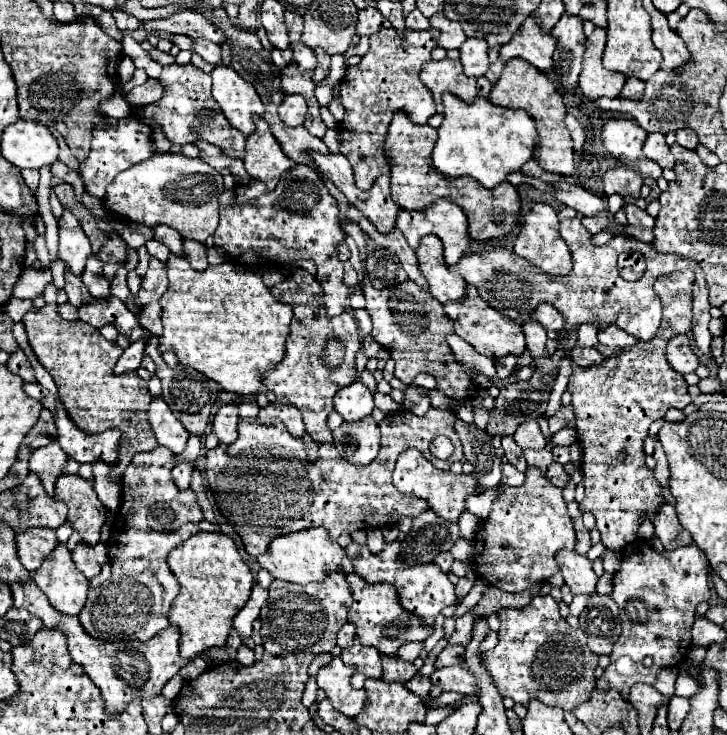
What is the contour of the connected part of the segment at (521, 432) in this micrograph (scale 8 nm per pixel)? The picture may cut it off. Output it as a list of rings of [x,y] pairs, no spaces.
[[[530,419],[526,423],[522,423],[516,433],[514,433],[514,441],[526,449],[526,447],[532,447],[532,449],[544,449],[546,441],[542,437],[542,431],[538,427],[538,421],[536,419]]]

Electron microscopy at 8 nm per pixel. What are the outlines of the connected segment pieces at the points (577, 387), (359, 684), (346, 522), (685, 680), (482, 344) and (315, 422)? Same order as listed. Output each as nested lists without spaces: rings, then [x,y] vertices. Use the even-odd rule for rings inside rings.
[[[692,269],[660,275],[656,279],[656,293],[670,295],[670,311],[666,311],[668,319],[662,321],[656,337],[640,341],[618,357],[608,357],[600,367],[582,369],[574,365],[568,383],[576,411],[578,443],[582,447],[580,469],[586,495],[578,507],[596,517],[596,529],[606,549],[622,549],[632,543],[640,527],[640,517],[652,517],[664,503],[662,487],[644,463],[642,443],[648,437],[648,427],[656,419],[662,419],[670,407],[684,409],[692,403],[684,377],[668,365],[664,349],[670,337],[690,331],[694,281]],[[620,453],[626,455],[624,463],[618,461]]]
[[[354,639],[354,645],[350,649],[344,649],[340,657],[346,665],[356,667],[356,673],[352,675],[354,689],[362,689],[366,679],[382,679],[380,653],[374,647],[362,647],[360,641]]]
[[[430,407],[430,411],[424,417],[416,417],[410,411],[388,413],[380,423],[382,449],[380,449],[378,457],[370,465],[358,466],[344,460],[319,458],[313,462],[308,461],[306,449],[302,449],[302,439],[292,437],[286,431],[284,423],[260,423],[256,417],[250,421],[242,419],[238,425],[238,439],[232,445],[218,445],[216,449],[208,451],[206,477],[210,481],[210,487],[212,487],[212,493],[214,493],[220,513],[228,519],[228,523],[242,537],[242,543],[244,543],[248,555],[252,555],[252,557],[262,555],[272,539],[276,539],[284,533],[310,529],[310,527],[326,527],[330,533],[330,539],[336,541],[340,537],[340,533],[344,533],[344,531],[350,533],[356,529],[362,529],[362,531],[382,529],[388,525],[396,525],[396,521],[404,515],[416,517],[422,511],[426,511],[428,505],[424,503],[424,499],[402,495],[400,491],[396,491],[396,487],[390,483],[390,473],[392,473],[392,467],[394,467],[398,455],[410,447],[420,451],[426,459],[441,470],[449,470],[456,460],[462,461],[462,443],[460,443],[452,425],[454,425],[454,413],[440,411],[434,407]],[[436,435],[446,435],[448,439],[456,441],[456,451],[446,461],[437,460],[428,451],[428,445]]]
[[[678,673],[678,679],[676,679],[676,691],[674,691],[674,695],[690,699],[696,691],[698,691],[698,685],[694,683],[694,679],[692,679],[688,673]]]
[[[466,287],[466,297],[456,303],[444,303],[444,315],[454,321],[454,333],[470,343],[480,355],[500,359],[506,355],[520,355],[526,349],[524,333],[520,321],[504,317],[500,311],[492,309],[484,299],[480,299],[476,287]]]
[[[294,269],[282,283],[270,287],[270,293],[282,301],[291,305],[294,309],[294,325],[292,333],[286,341],[286,357],[282,363],[276,367],[268,369],[264,373],[264,387],[272,389],[276,397],[286,397],[292,405],[296,405],[302,411],[306,433],[318,443],[332,443],[332,431],[326,423],[332,407],[332,399],[338,389],[355,382],[356,365],[354,365],[354,355],[360,349],[360,339],[358,339],[358,325],[354,321],[354,315],[342,313],[338,317],[328,319],[324,313],[323,291],[320,291],[320,283],[316,281],[314,275],[310,275],[304,269]],[[328,335],[342,337],[346,345],[346,357],[344,363],[338,369],[328,369],[322,363],[322,349],[326,345]]]

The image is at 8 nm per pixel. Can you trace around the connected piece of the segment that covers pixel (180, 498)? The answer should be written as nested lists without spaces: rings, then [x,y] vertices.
[[[192,489],[180,491],[172,501],[168,503],[156,503],[154,509],[150,509],[150,529],[154,531],[176,531],[184,523],[200,523],[202,511],[196,501],[196,495]]]

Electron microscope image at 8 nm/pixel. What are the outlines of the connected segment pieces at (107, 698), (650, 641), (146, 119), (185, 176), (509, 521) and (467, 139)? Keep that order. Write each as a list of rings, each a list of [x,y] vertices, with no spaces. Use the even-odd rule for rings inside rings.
[[[16,581],[10,583],[12,597],[14,597],[14,607],[24,607],[32,615],[40,617],[44,621],[46,629],[60,629],[68,637],[68,649],[70,655],[76,663],[80,663],[88,677],[94,681],[94,685],[100,689],[102,699],[104,699],[104,709],[110,711],[110,715],[116,715],[128,707],[130,701],[134,699],[144,699],[152,695],[160,695],[162,687],[178,673],[180,667],[190,663],[178,653],[178,639],[180,633],[176,627],[166,627],[160,631],[156,637],[150,641],[116,641],[116,643],[106,643],[100,639],[90,637],[78,617],[68,617],[56,609],[50,607],[46,595],[36,587],[36,583],[30,581]]]
[[[628,545],[622,553],[620,571],[614,573],[614,591],[612,599],[620,609],[622,619],[622,637],[616,641],[614,651],[610,655],[612,663],[604,669],[604,675],[598,679],[600,689],[616,689],[626,697],[634,683],[654,683],[656,675],[664,667],[676,667],[684,657],[692,643],[690,631],[696,619],[696,605],[710,599],[710,575],[708,561],[704,553],[696,545],[678,547],[674,551],[654,551],[650,545]],[[644,657],[652,657],[652,667],[646,667]]]
[[[192,63],[188,65],[168,65],[162,69],[162,75],[160,75],[160,83],[164,87],[164,95],[162,99],[158,99],[156,103],[148,105],[148,107],[130,107],[130,115],[134,117],[142,117],[142,123],[152,127],[158,125],[166,139],[176,143],[176,145],[186,145],[186,143],[196,143],[200,139],[216,145],[222,149],[224,155],[228,157],[234,157],[234,159],[244,159],[244,143],[246,143],[246,137],[228,125],[224,113],[220,111],[220,105],[212,99],[212,93],[210,93],[210,85],[212,85],[212,79],[208,73],[196,69]]]
[[[176,153],[152,155],[146,161],[132,165],[128,171],[116,175],[108,185],[104,207],[120,217],[146,225],[168,225],[184,239],[206,241],[218,227],[218,197],[224,191],[222,175],[202,159],[188,159]]]
[[[530,467],[526,471],[526,481],[520,487],[498,485],[496,491],[498,491],[498,497],[494,499],[492,511],[480,523],[480,527],[476,531],[476,539],[474,539],[476,555],[472,557],[472,563],[474,563],[474,571],[488,585],[494,585],[494,587],[498,587],[502,591],[508,591],[508,593],[518,593],[518,591],[530,589],[536,583],[542,583],[548,577],[552,577],[558,571],[554,553],[562,547],[574,549],[576,547],[576,535],[574,535],[574,527],[572,527],[566,503],[562,499],[562,489],[548,483],[536,467]]]
[[[444,93],[442,103],[444,121],[438,127],[438,141],[432,151],[432,163],[440,173],[448,177],[474,177],[484,187],[492,189],[502,183],[508,173],[520,171],[520,167],[532,159],[538,131],[526,111],[498,107],[484,97],[476,97],[474,103],[464,103],[452,93]]]

